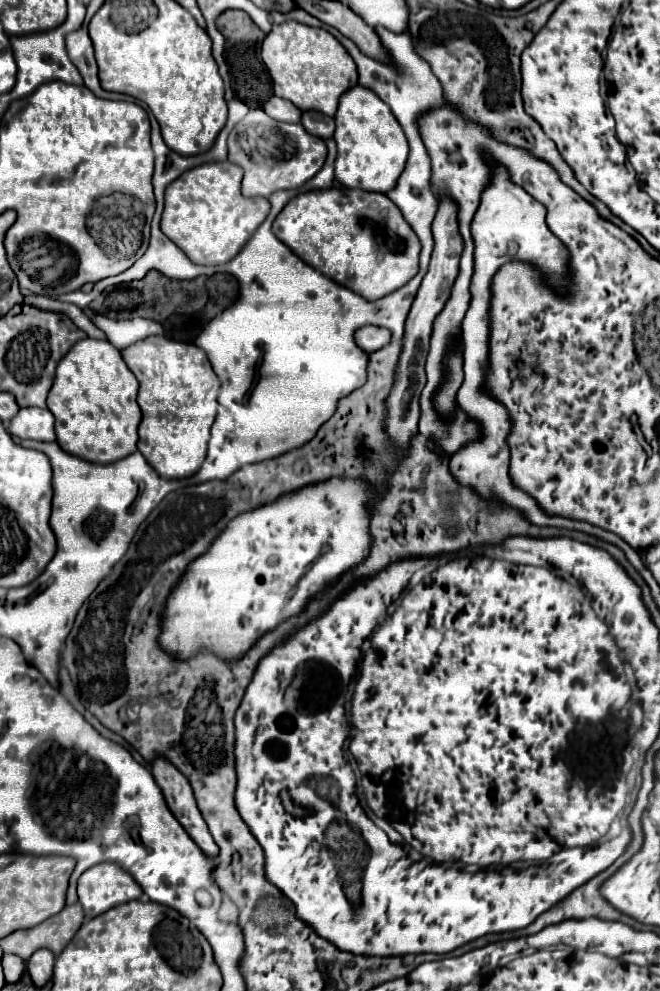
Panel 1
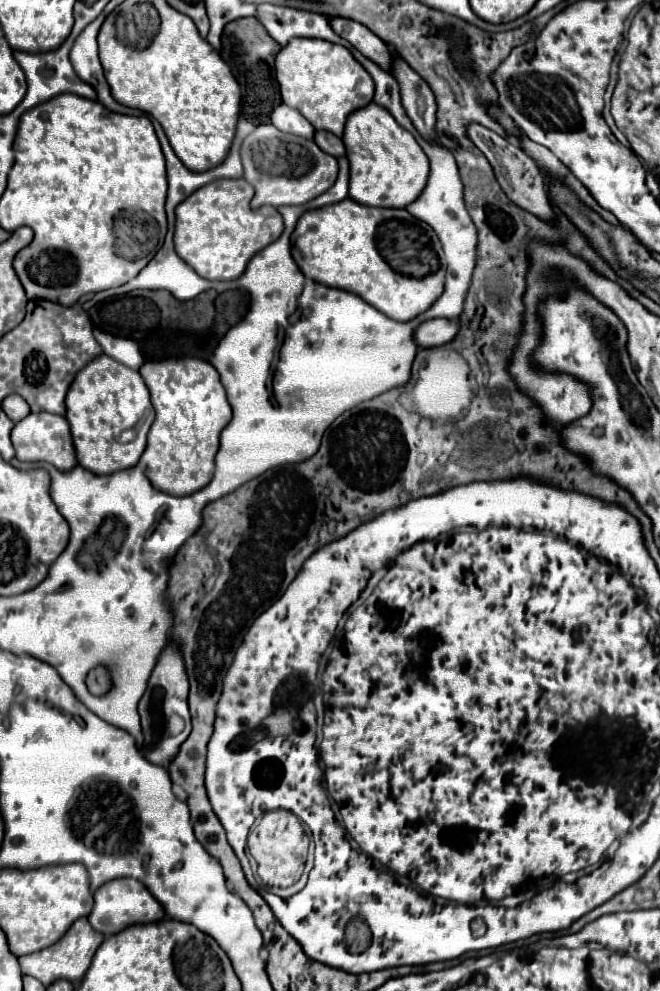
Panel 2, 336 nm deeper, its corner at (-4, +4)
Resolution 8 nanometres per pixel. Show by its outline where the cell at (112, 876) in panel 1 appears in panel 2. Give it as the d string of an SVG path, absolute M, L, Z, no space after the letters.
M117 878L111 882L105 882L101 888L95 890L93 894L93 910L87 916L89 924L101 932L103 936L115 934L131 924L139 924L139 922L155 922L161 920L165 916L163 906L151 896L151 892L137 882L135 878Z

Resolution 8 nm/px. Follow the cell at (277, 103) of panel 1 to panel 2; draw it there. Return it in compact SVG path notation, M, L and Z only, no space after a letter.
M279 104L273 110L271 122L283 132L297 134L297 136L303 136L303 138L313 138L313 134L315 134L315 128L311 126L311 122L305 120L305 116L299 110L295 110L287 104Z

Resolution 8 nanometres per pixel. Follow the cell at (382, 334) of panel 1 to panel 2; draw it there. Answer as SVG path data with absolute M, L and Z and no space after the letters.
M433 318L433 320L425 320L417 326L417 330L413 332L413 340L421 348L433 348L433 346L441 346L441 344L449 342L449 338L453 338L453 334L457 334L457 320Z

